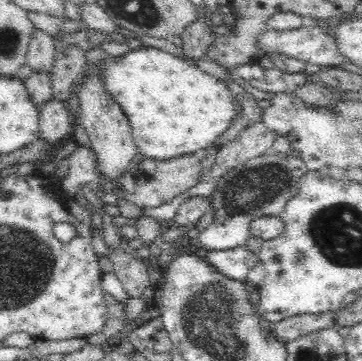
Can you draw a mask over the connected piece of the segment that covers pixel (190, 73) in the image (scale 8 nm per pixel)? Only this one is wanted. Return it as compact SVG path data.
M151 46L129 50L124 56L109 56L111 63L101 69L107 93L123 107L127 115L134 144L138 153L154 160L167 160L182 155L200 154L202 150L217 141L231 125L233 119L241 115L241 102L233 94L226 82L192 67L185 59Z

